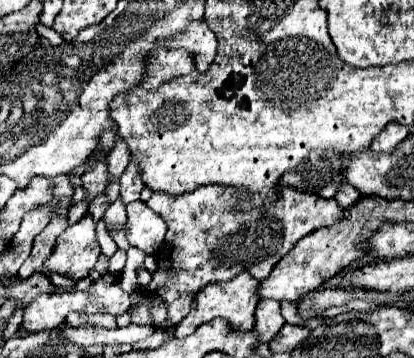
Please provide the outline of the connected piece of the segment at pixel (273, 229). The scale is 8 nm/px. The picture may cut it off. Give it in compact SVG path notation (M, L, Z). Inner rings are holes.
M214 184L212 186L200 186L200 188L196 188L192 192L184 192L180 196L172 196L172 194L164 194L164 192L152 194L152 198L146 204L156 214L160 214L170 228L170 248L166 248L166 252L160 254L158 264L156 264L156 272L154 272L152 282L150 282L150 288L140 290L142 302L138 304L136 312L132 314L134 324L140 324L140 326L152 324L150 312L148 312L150 298L158 296L168 304L168 326L176 326L184 316L188 316L190 302L194 300L196 292L202 290L206 284L228 282L228 280L232 280L232 276L238 276L244 270L248 270L254 278L264 280L302 236L306 236L318 228L334 226L344 218L344 208L334 198L324 200L320 196L296 192L294 188L280 190L278 200L274 200L270 204L262 204L262 206L252 208L252 210L238 210L236 208L236 204L242 198L248 198L246 190L228 188L228 186L214 186Z

